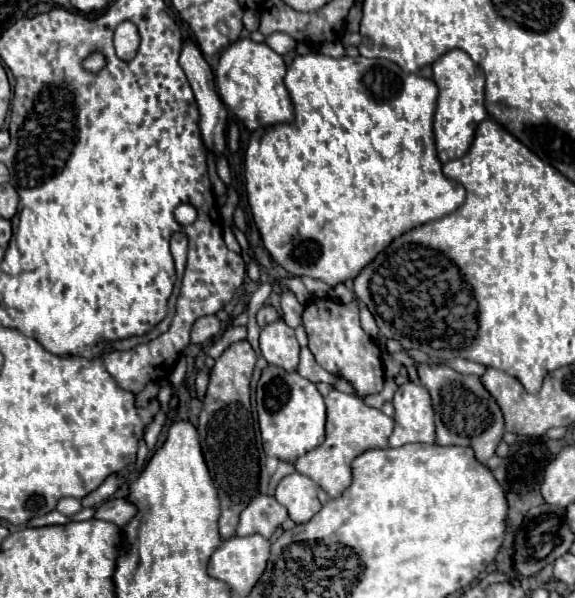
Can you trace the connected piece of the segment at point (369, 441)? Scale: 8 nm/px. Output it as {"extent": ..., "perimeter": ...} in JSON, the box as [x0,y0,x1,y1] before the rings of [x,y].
{"extent":[294,390,394,498],"perimeter":[[[332,390],[326,398],[326,440],[316,446],[314,450],[306,452],[294,462],[296,472],[312,478],[330,498],[340,496],[350,486],[350,462],[366,450],[372,448],[386,448],[388,436],[392,434],[394,420],[388,418],[384,412],[370,408],[364,404],[362,398],[344,394],[340,390]]]}

